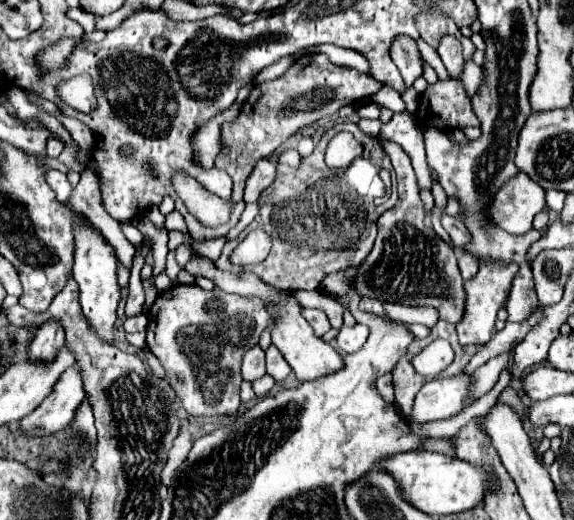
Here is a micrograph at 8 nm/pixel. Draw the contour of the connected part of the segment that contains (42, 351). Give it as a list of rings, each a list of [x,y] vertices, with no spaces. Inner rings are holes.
[[[56,322],[42,324],[26,352],[28,362],[52,362],[58,350],[64,346],[64,328]]]

